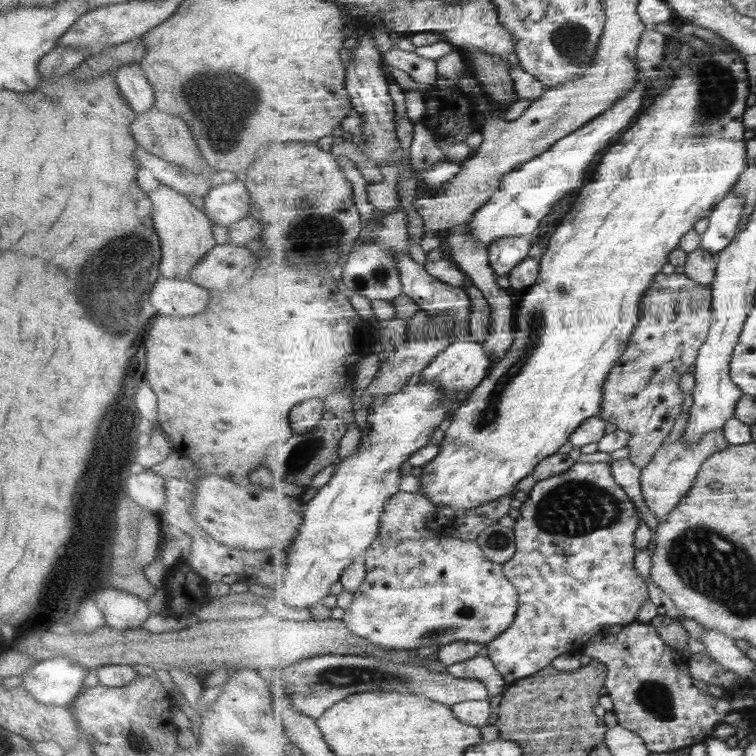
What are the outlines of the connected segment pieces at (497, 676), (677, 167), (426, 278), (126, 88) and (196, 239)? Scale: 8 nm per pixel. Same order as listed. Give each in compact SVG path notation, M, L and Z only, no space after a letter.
M486 652L471 660L449 666L447 671L459 678L477 679L484 682L488 688L489 698L495 698L499 694L503 696L510 685Z
M725 42L724 47L717 47L715 45L706 44L705 50L703 50L703 56L701 54L693 53L695 57L685 56L682 57L681 65L679 65L679 73L677 73L676 81L671 83L671 87L662 91L654 101L654 103L645 110L642 115L638 118L638 121L628 130L626 131L618 140L616 144L610 147L606 154L600 160L600 163L596 167L596 172L594 175L594 180L588 183L585 187L580 190L578 197L575 200L575 203L571 207L570 211L563 217L560 221L559 228L555 230L553 235L551 236L548 247L546 248L545 254L541 257L540 261L540 273L537 279L537 282L533 284L532 287L527 288L523 295L521 296L520 300L517 302L516 306L516 313L515 316L515 338L511 348L502 356L502 359L499 362L495 362L494 365L491 367L491 371L488 373L487 378L476 388L463 402L462 406L460 406L451 417L450 425L445 431L445 435L443 440L441 441L440 451L439 454L432 460L431 463L425 465L422 468L422 475L420 476L420 483L421 488L420 492L423 493L425 496L428 496L429 500L432 500L433 504L436 504L436 510L440 513L440 508L445 508L448 506L453 511L457 510L471 510L472 508L477 508L478 506L485 506L494 500L499 500L504 496L512 496L518 490L518 484L524 479L527 478L530 474L533 474L533 471L536 469L538 464L541 464L543 460L549 458L549 456L553 456L559 452L559 448L561 446L565 446L567 442L570 441L571 435L583 424L586 420L592 419L594 416L600 416L602 407L604 404L604 386L606 380L608 379L609 373L612 371L612 368L616 366L619 362L621 356L624 355L624 352L628 349L630 340L632 339L632 334L637 329L637 326L640 324L641 321L641 303L646 295L646 292L649 288L652 287L653 281L656 275L659 275L661 270L663 270L663 266L670 262L670 254L677 248L680 248L681 239L684 238L688 232L691 232L695 227L696 224L704 218L710 218L713 214L713 209L717 208L717 205L730 193L734 190L734 187L741 176L747 171L748 168L748 141L745 140L745 130L747 130L745 123L744 123L744 116L745 112L748 111L747 107L747 96L751 94L751 84L752 82L749 81L749 72L748 66L746 64L746 60L741 60L739 51L737 50L729 50L729 48L734 48L731 46L729 42Z
M408 252L396 258L396 267L400 272L400 279L404 284L404 294L409 295L425 311L428 316L435 318L435 315L447 315L453 320L454 334L453 340L466 340L470 336L469 324L470 316L470 296L461 287L447 284L434 276L426 269L425 265L419 264Z
M129 64L117 69L114 73L115 84L121 92L123 101L131 107L131 111L139 115L154 107L153 89L145 79L139 64Z
M158 185L156 190L145 196L151 202L149 217L155 234L160 238L160 275L163 278L186 278L186 272L216 245L211 237L212 222L203 211L191 205L185 195L172 188L165 188L165 185Z

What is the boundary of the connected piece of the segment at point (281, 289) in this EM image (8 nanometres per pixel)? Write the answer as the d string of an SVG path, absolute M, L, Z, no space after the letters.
M265 261L259 267L254 268L248 281L241 286L227 287L223 290L208 289L208 301L205 310L195 313L195 316L177 317L156 314L149 320L149 330L147 330L145 336L149 338L149 342L145 344L145 352L147 352L145 380L157 396L157 428L168 436L172 442L173 450L181 456L192 459L192 462L198 466L198 470L204 476L216 474L221 478L233 481L235 484L243 485L250 482L248 479L249 473L264 464L269 446L285 444L295 435L290 420L292 408L310 398L325 400L331 394L343 392L345 384L355 380L357 362L365 356L371 356L376 335L375 328L372 328L371 324L368 324L359 316L359 312L353 308L351 300L339 291L337 282L331 274L317 276L317 274L311 274L311 272L303 272L303 270L294 266Z

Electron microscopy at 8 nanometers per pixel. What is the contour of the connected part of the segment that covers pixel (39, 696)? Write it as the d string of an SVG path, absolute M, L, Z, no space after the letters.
M59 656L51 660L36 662L22 675L21 685L37 702L70 707L75 697L84 689L83 678L87 672L88 669L75 663L75 660Z

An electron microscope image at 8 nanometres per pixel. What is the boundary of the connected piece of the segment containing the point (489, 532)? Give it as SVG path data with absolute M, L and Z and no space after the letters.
M500 523L487 528L477 540L485 556L497 564L504 565L513 559L517 553L517 538L513 528L507 528Z

